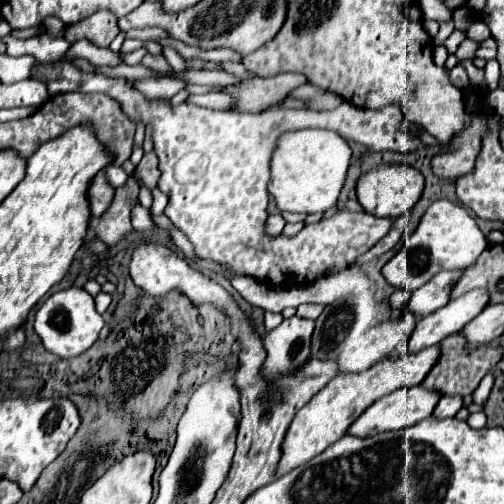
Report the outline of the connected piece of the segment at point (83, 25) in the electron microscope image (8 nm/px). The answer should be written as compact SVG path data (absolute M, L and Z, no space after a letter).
M104 9L104 11L98 11L98 13L90 15L90 17L82 19L76 25L70 25L66 29L64 37L70 43L80 41L80 39L88 39L96 47L108 47L118 33L120 33L120 29L118 29L118 17L112 11Z

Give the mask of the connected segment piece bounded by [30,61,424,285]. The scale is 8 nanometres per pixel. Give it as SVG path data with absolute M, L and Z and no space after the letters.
M72 61L62 63L34 63L30 77L36 77L48 85L48 95L82 91L104 93L114 99L124 115L132 123L144 123L152 127L152 147L158 157L158 189L168 195L164 215L178 227L194 247L194 255L204 261L222 265L230 275L252 277L278 285L278 277L288 275L286 283L312 283L320 277L336 275L372 249L390 229L392 219L372 217L364 211L350 213L338 211L336 215L318 223L306 225L294 237L266 235L266 199L268 199L268 157L276 137L284 131L320 127L338 131L344 139L366 145L372 151L398 151L412 153L422 149L422 141L400 133L398 125L402 113L396 105L384 109L360 109L350 103L342 103L332 111L314 109L266 109L260 113L238 111L212 111L192 103L180 103L176 107L164 99L146 99L126 79L112 79L102 73L86 73Z

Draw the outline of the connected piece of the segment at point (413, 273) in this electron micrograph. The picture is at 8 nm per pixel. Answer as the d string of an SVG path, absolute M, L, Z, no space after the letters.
M446 199L434 201L422 215L416 231L404 239L402 249L382 267L382 275L392 287L406 289L412 293L442 269L470 267L486 247L486 237L482 235L476 221L468 215L466 209Z

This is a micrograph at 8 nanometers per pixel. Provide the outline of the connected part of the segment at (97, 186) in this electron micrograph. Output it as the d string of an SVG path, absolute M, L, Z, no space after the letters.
M98 173L98 177L90 185L90 209L92 209L94 219L102 217L102 213L110 207L114 199L114 191L116 189L106 181L106 175Z

